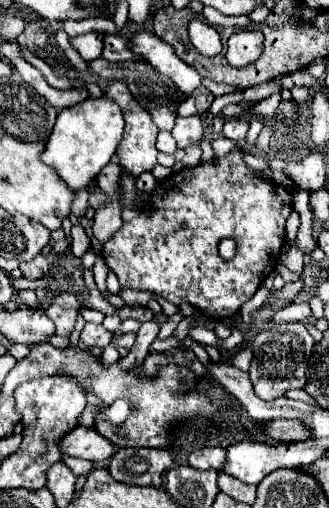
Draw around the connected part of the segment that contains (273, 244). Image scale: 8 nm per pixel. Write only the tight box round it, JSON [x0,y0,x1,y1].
[101,147,293,321]

